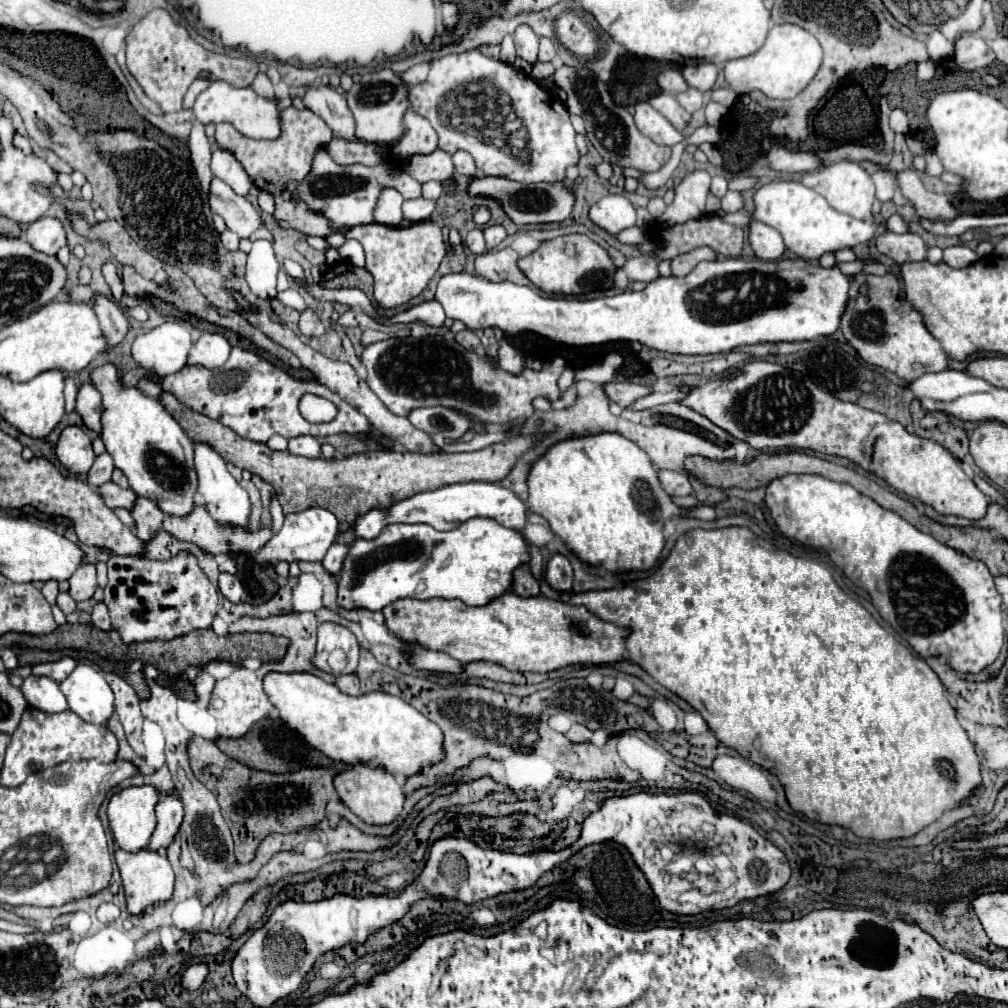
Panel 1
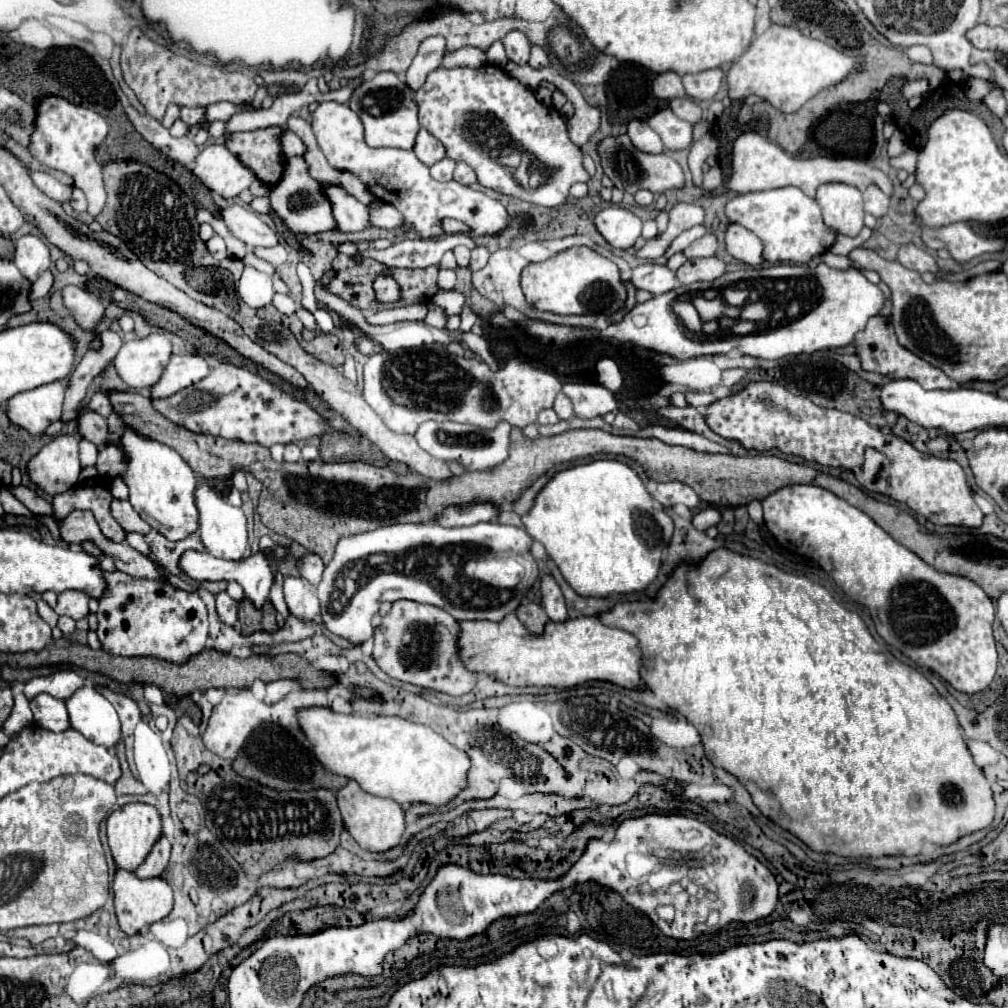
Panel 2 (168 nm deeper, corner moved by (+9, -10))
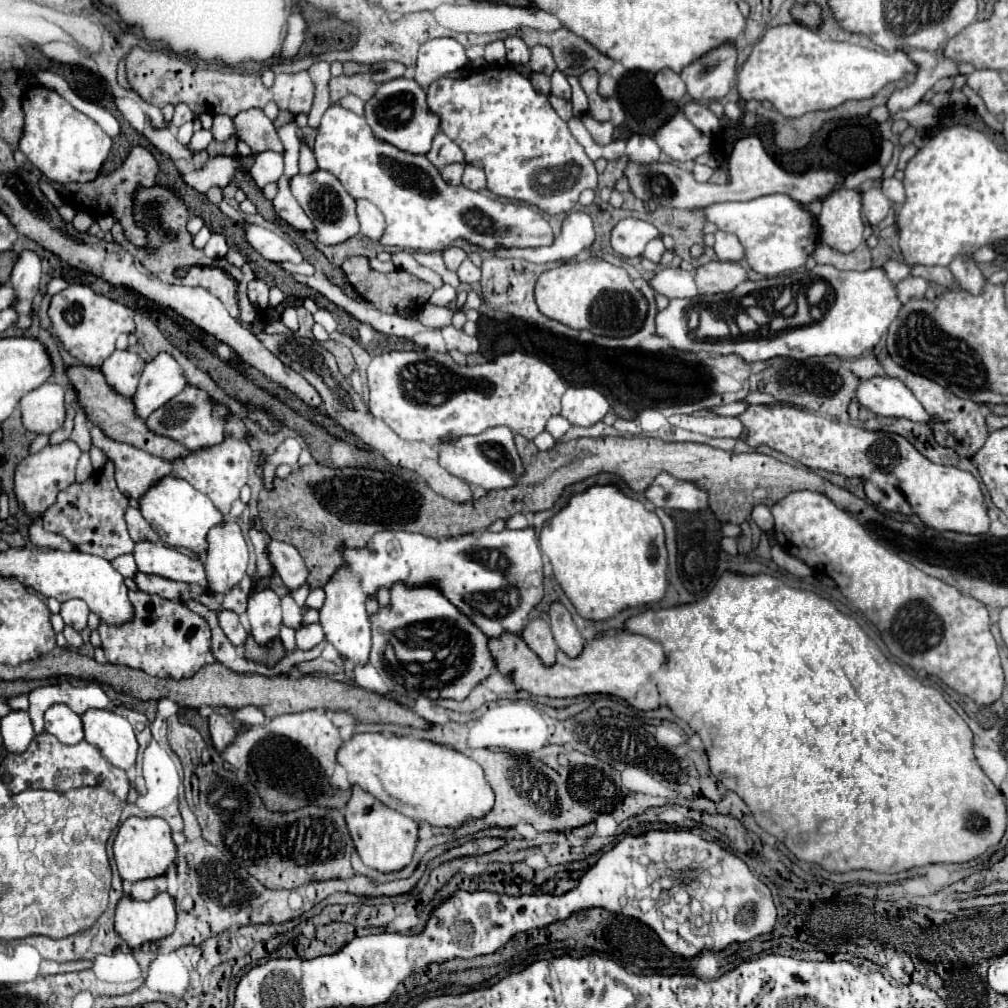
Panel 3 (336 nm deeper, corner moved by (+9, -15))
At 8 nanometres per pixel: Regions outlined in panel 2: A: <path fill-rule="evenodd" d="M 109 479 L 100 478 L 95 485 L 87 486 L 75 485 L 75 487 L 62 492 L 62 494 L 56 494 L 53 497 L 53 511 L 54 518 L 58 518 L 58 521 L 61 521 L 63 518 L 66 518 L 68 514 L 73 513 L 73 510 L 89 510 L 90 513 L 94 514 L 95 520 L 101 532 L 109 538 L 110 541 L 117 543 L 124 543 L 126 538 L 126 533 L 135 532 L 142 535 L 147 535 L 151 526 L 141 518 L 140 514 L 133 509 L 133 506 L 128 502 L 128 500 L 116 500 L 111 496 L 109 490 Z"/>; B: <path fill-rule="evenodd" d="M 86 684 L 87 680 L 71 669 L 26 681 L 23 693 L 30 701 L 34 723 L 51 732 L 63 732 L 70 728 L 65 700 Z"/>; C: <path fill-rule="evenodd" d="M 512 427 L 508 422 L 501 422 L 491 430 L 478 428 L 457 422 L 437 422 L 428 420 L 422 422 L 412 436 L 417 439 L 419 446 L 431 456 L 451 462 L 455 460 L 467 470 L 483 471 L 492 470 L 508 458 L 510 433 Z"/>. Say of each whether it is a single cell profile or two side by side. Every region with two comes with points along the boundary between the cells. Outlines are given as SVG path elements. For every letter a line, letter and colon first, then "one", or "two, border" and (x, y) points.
A: two, border (114, 499), (109, 504), (109, 512), (126, 532)
B: two, border (29, 700), (38, 693), (46, 692), (64, 701)
C: one

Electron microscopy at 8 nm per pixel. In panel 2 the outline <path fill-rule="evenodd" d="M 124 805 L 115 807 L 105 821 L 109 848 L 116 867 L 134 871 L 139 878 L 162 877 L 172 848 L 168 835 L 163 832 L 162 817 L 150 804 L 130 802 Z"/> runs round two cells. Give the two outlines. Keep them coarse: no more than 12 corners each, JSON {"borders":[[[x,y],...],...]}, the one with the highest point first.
{"borders":[[[130,802],[107,815],[116,867],[133,872],[163,833],[158,810]],[[163,832],[145,861],[134,870],[139,878],[162,877],[171,846]]]}

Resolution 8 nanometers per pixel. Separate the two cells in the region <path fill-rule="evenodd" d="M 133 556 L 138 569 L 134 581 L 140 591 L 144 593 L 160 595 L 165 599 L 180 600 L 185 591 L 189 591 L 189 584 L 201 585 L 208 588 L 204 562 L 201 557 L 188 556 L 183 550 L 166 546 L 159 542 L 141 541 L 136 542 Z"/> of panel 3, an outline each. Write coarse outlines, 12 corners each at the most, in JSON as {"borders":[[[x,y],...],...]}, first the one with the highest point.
{"borders":[[[136,542],[138,572],[208,588],[201,557]],[[138,572],[140,591],[180,600],[189,584]]]}

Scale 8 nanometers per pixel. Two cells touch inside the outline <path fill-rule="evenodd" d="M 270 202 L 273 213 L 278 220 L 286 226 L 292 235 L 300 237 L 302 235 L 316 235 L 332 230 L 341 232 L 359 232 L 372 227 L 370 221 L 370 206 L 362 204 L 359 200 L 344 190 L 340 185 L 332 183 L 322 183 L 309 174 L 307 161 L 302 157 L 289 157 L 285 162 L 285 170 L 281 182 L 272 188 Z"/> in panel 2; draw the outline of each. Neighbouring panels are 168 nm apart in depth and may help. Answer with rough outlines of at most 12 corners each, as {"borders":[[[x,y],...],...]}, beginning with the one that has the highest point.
{"borders":[[[304,158],[286,159],[270,191],[292,235],[337,230],[323,183]],[[323,183],[337,230],[372,227],[370,206],[340,185]]]}

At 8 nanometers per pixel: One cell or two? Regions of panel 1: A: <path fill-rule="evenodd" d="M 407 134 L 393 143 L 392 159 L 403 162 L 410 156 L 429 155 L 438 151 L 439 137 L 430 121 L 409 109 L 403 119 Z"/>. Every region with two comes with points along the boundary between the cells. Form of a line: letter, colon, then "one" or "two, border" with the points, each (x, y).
A: one

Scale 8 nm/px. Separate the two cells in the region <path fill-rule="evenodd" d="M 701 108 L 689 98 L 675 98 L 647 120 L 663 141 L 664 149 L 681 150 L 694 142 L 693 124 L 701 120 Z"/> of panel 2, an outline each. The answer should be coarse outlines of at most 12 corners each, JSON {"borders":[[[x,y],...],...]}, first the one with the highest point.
{"borders":[[[675,98],[666,105],[690,122],[701,120],[701,108],[689,98]],[[667,105],[647,124],[664,149],[681,150],[694,142],[693,125]]]}

